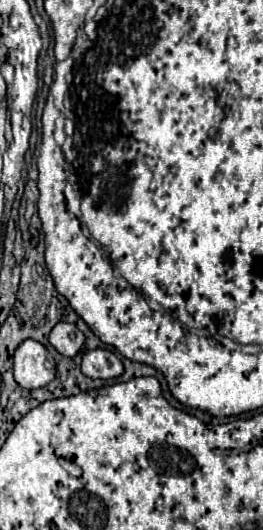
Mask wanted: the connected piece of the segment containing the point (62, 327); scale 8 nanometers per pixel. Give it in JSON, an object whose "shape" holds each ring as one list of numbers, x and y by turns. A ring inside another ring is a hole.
{"shape":[[58,322,50,332,50,344,66,358,74,358,84,346,84,334,68,322]]}

